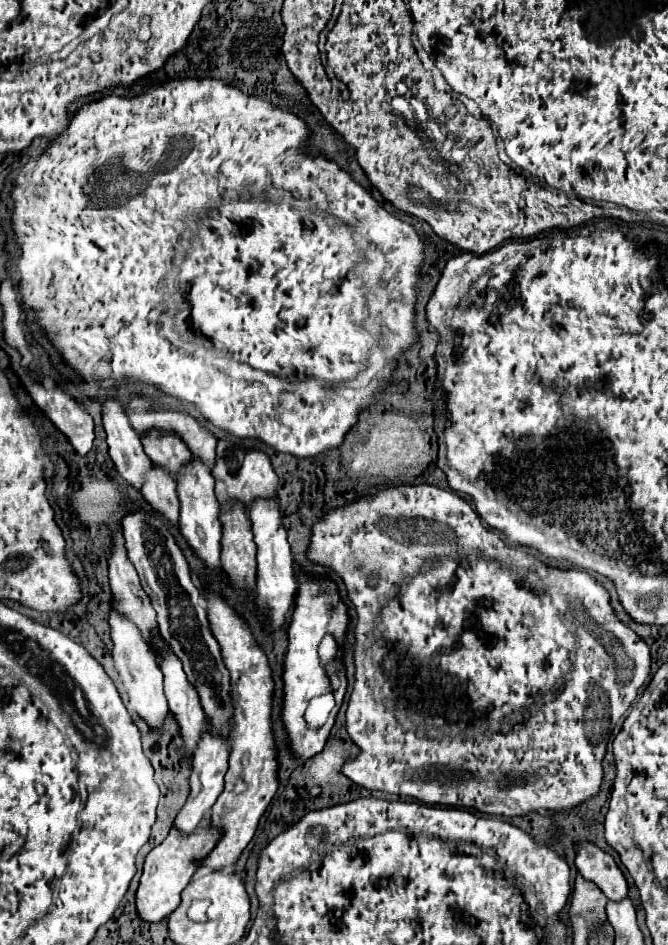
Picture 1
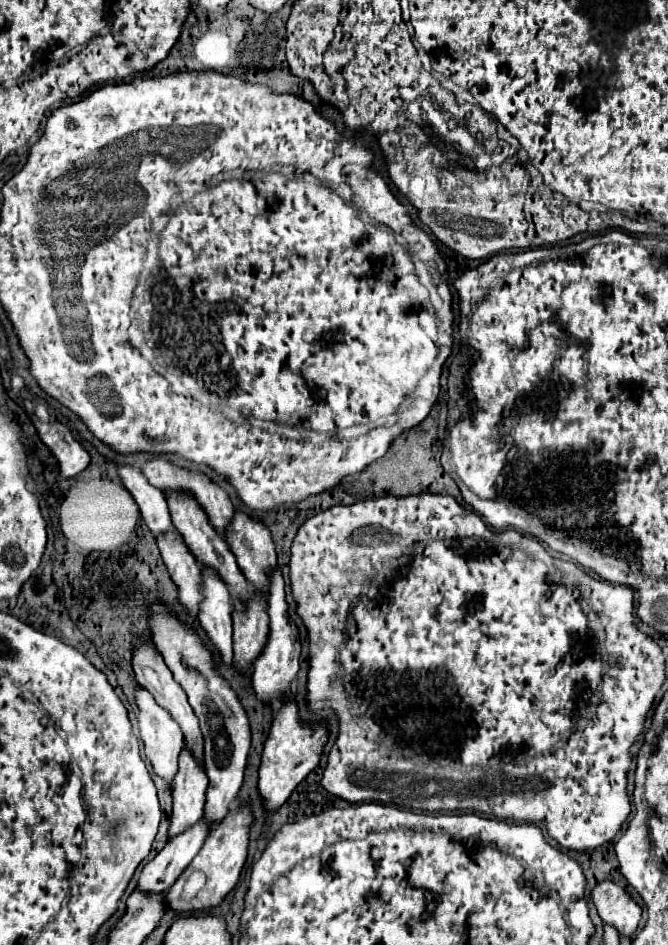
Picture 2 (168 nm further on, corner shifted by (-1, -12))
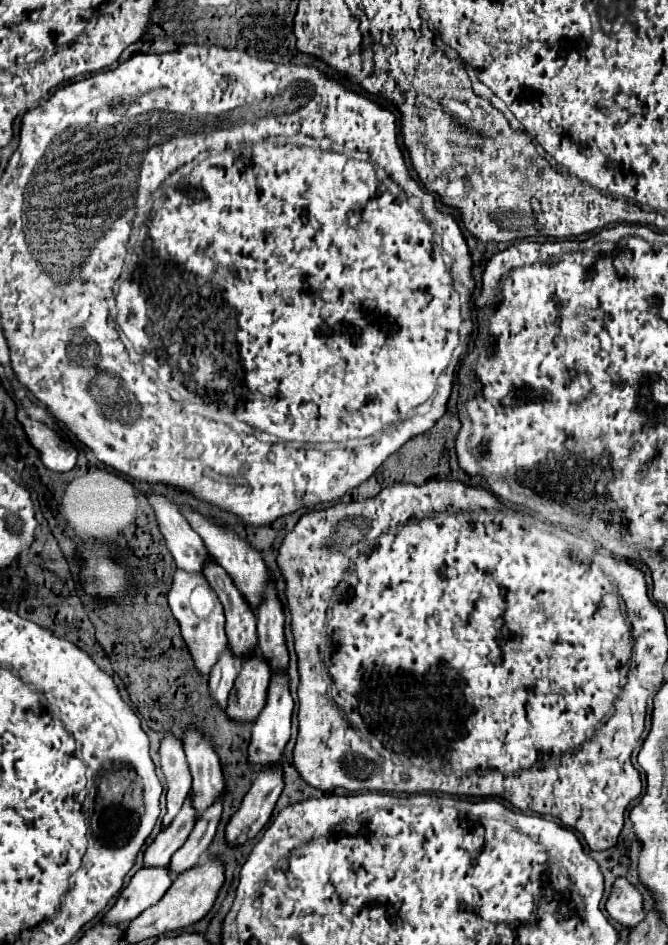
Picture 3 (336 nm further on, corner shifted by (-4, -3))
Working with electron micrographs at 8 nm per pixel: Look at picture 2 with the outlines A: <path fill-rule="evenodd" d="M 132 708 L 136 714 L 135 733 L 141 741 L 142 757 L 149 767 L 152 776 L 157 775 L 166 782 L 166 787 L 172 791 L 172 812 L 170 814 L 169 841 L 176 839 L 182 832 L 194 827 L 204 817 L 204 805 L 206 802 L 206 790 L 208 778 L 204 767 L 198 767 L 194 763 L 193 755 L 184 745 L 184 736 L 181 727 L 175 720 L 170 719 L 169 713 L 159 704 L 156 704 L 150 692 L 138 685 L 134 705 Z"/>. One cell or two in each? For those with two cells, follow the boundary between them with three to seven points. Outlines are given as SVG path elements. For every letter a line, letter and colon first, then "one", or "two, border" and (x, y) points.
A: two, border (184, 746), (180, 753), (179, 766), (173, 779), (172, 790)

